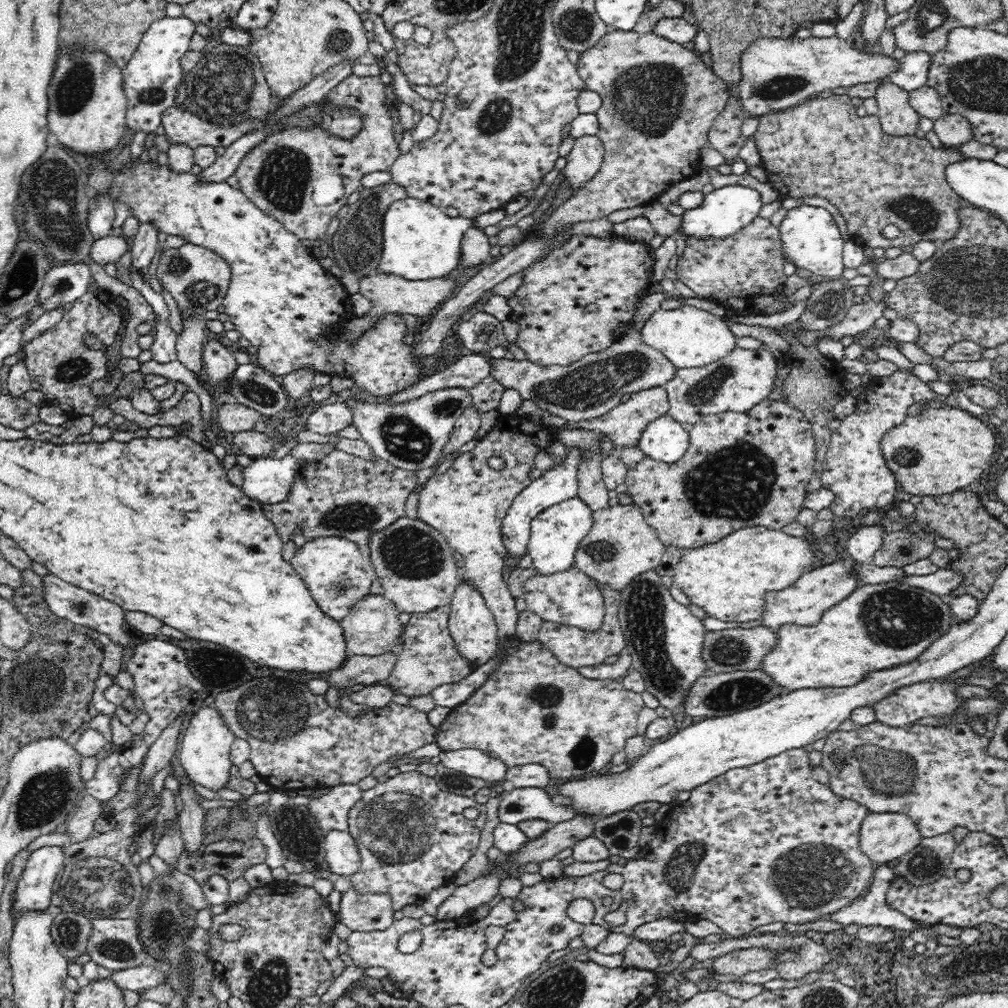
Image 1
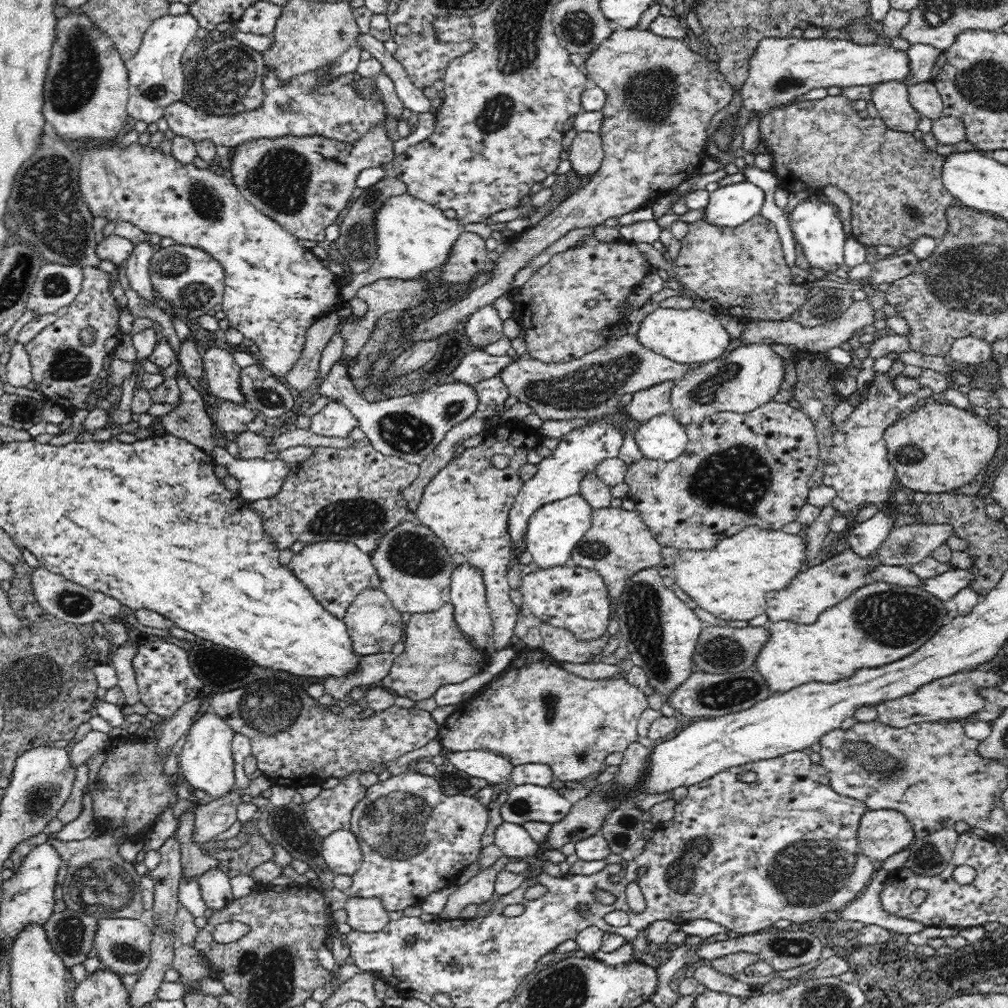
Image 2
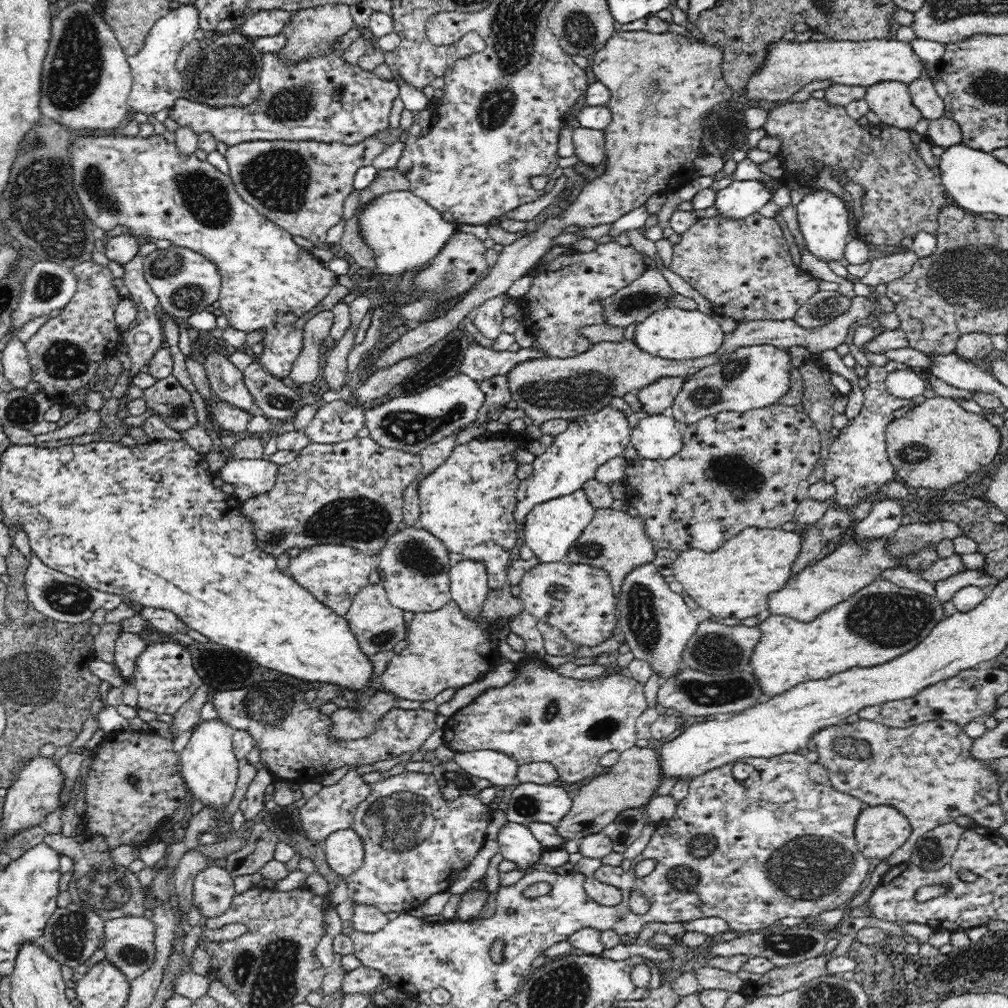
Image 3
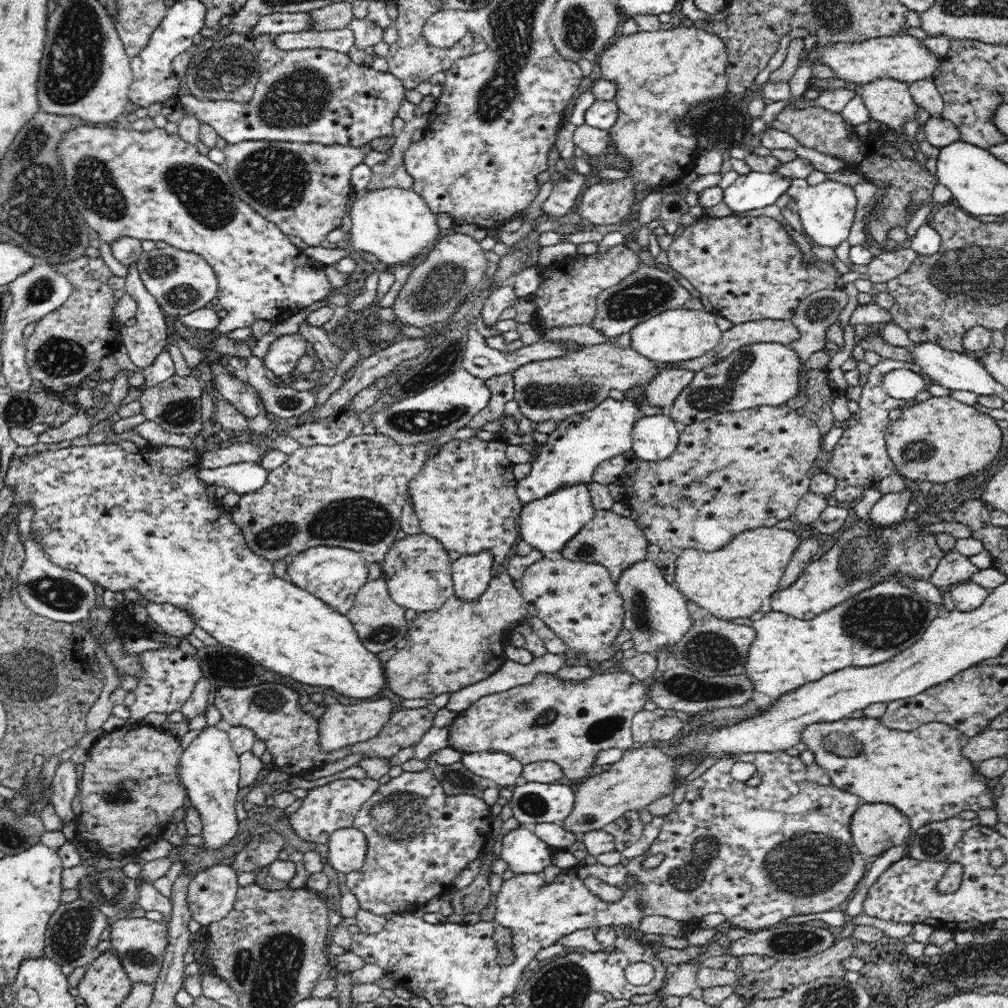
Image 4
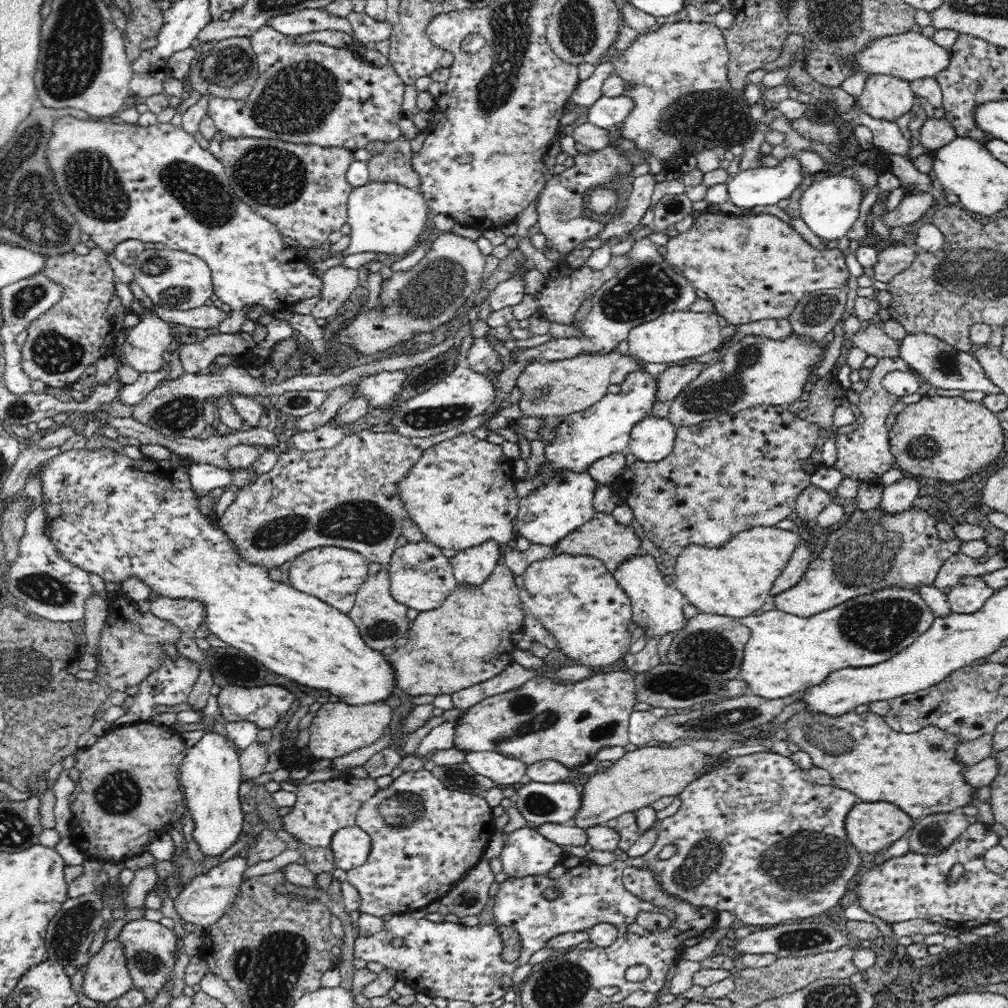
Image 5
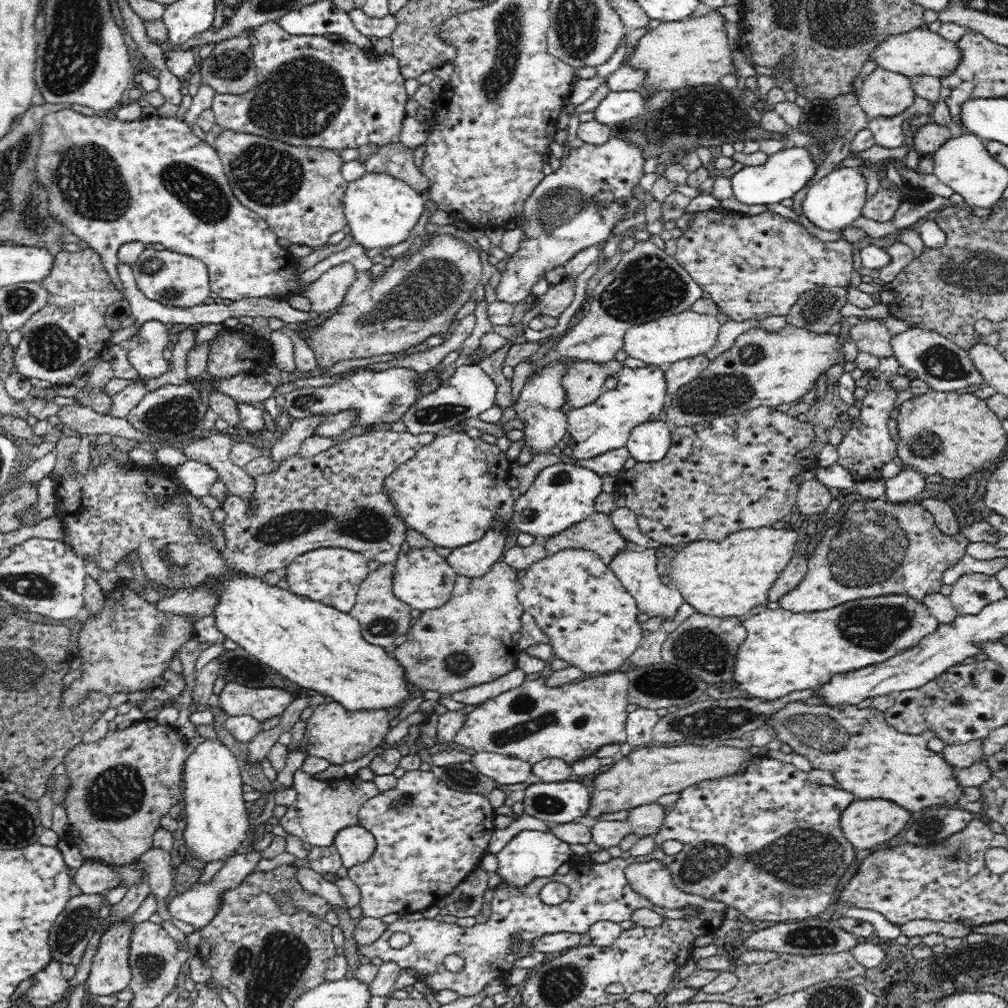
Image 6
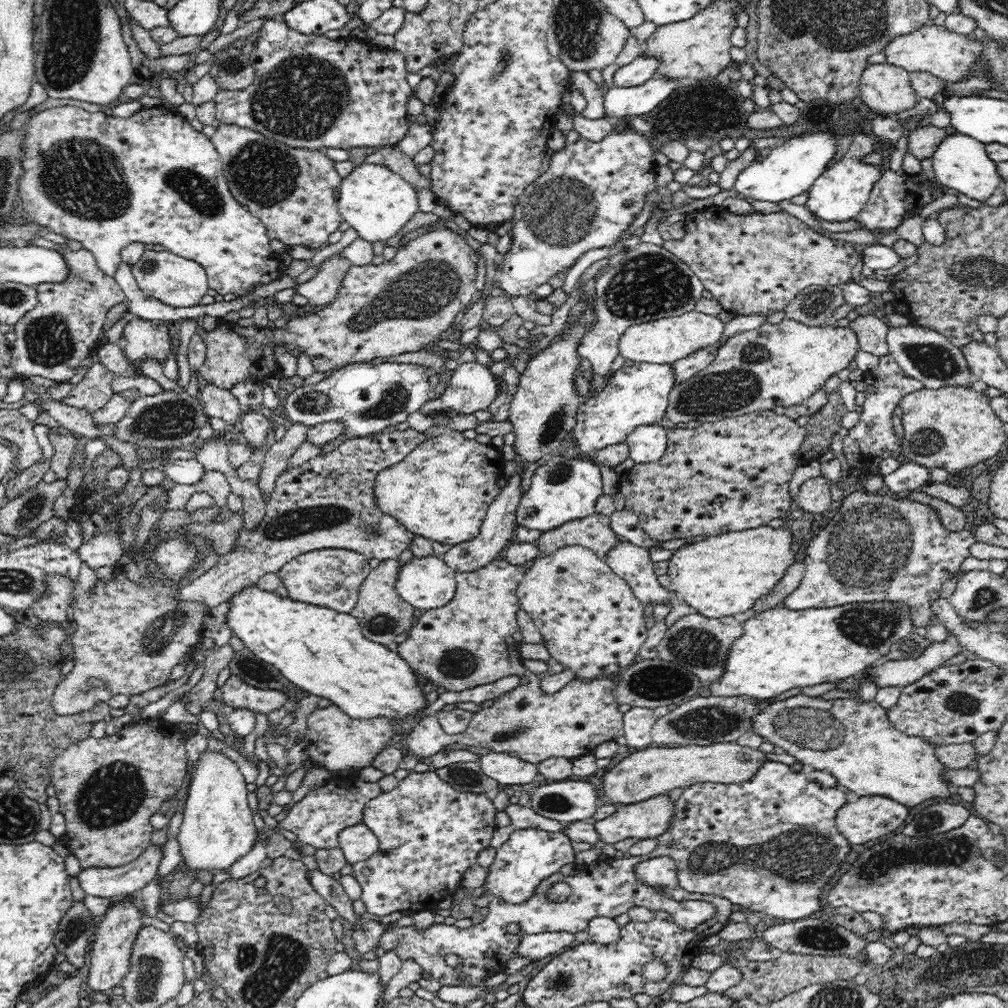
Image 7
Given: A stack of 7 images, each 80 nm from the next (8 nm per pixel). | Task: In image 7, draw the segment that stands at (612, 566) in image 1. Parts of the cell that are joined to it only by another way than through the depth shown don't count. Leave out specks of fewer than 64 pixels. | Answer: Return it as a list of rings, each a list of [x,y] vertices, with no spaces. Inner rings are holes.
[[[593,513],[587,518],[576,519],[544,532],[535,543],[543,555],[549,555],[566,546],[584,546],[606,558],[608,552],[620,542],[610,526],[610,518],[599,513]]]

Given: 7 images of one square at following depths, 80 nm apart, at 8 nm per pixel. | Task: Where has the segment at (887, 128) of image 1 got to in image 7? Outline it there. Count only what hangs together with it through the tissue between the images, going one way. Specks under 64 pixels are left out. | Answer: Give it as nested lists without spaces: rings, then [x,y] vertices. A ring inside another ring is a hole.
[[[872,64],[864,70],[860,79],[860,98],[862,103],[878,115],[897,115],[905,109],[916,106],[918,96],[911,85],[909,72],[890,64]]]

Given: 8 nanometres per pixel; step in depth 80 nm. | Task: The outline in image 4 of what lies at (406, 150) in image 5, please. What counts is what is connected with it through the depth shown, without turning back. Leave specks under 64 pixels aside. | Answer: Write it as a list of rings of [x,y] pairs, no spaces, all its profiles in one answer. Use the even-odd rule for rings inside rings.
[[[424,114],[421,118],[413,118],[396,133],[394,145],[389,150],[389,161],[371,167],[373,173],[371,182],[365,188],[366,193],[383,188],[411,188],[412,177],[404,170],[402,152],[410,146],[413,132],[417,128],[425,129],[428,120],[429,114]]]

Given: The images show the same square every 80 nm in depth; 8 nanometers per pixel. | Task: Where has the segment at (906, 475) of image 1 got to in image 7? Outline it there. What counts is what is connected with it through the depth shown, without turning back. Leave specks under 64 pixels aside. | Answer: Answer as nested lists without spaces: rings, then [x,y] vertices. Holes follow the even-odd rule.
[[[947,386],[941,389],[927,389],[904,395],[899,405],[902,407],[901,424],[904,435],[899,444],[899,458],[912,461],[928,469],[940,468],[948,471],[949,475],[960,474],[996,456],[1000,448],[1006,444],[1006,430],[1001,418],[991,409],[990,398],[984,393],[969,387]]]

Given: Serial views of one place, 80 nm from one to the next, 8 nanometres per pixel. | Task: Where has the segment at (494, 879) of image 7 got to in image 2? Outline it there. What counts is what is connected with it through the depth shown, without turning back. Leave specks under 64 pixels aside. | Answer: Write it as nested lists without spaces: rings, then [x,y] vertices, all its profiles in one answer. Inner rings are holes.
[[[502,822],[495,831],[495,845],[504,856],[526,858],[534,855],[537,842],[522,825]]]

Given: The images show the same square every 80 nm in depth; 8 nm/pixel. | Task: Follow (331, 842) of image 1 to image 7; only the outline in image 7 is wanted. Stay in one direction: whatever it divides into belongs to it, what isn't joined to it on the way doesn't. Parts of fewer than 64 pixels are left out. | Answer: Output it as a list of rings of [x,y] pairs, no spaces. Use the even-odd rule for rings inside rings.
[[[362,822],[342,829],[337,837],[337,846],[344,853],[348,864],[370,858],[379,848],[377,836]]]

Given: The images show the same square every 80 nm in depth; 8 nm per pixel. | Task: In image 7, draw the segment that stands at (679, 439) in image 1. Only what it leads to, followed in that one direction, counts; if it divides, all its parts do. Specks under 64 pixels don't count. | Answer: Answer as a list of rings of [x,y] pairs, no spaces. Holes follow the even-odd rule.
[[[660,423],[635,428],[625,442],[629,457],[638,464],[660,460],[668,446],[667,432]]]

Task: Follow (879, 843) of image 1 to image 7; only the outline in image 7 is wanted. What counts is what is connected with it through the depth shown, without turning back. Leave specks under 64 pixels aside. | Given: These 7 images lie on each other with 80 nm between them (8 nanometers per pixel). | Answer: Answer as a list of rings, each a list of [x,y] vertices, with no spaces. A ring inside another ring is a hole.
[[[865,796],[860,797],[856,802],[847,802],[836,815],[836,824],[842,836],[847,839],[850,845],[861,846],[871,840],[881,840],[882,838],[895,834],[896,829],[904,824],[908,816],[908,808],[885,796]]]

